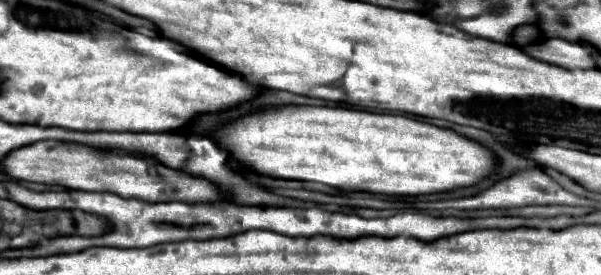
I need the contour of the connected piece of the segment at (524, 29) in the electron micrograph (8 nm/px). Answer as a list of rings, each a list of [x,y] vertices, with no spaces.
[[[521,25],[521,27],[515,29],[513,35],[515,35],[515,37],[513,37],[515,45],[527,45],[527,43],[533,43],[533,41],[539,39],[537,29],[535,29],[533,25]]]

